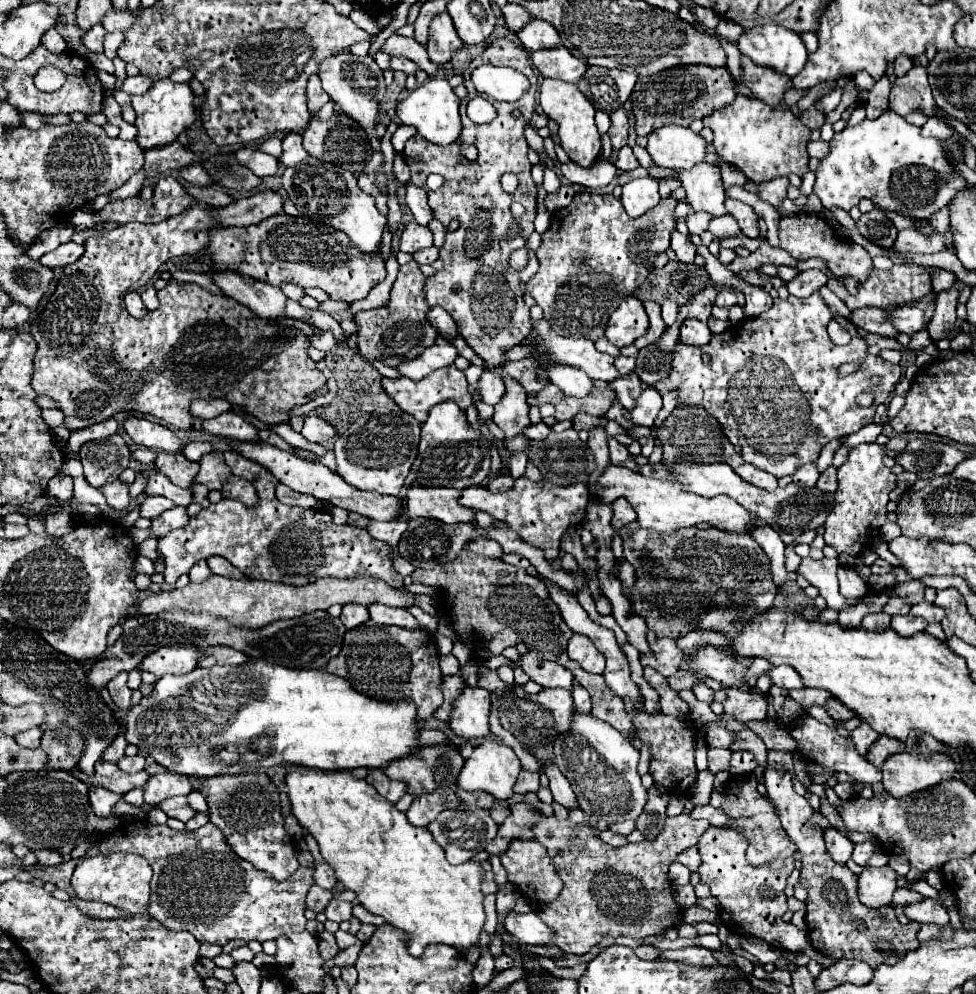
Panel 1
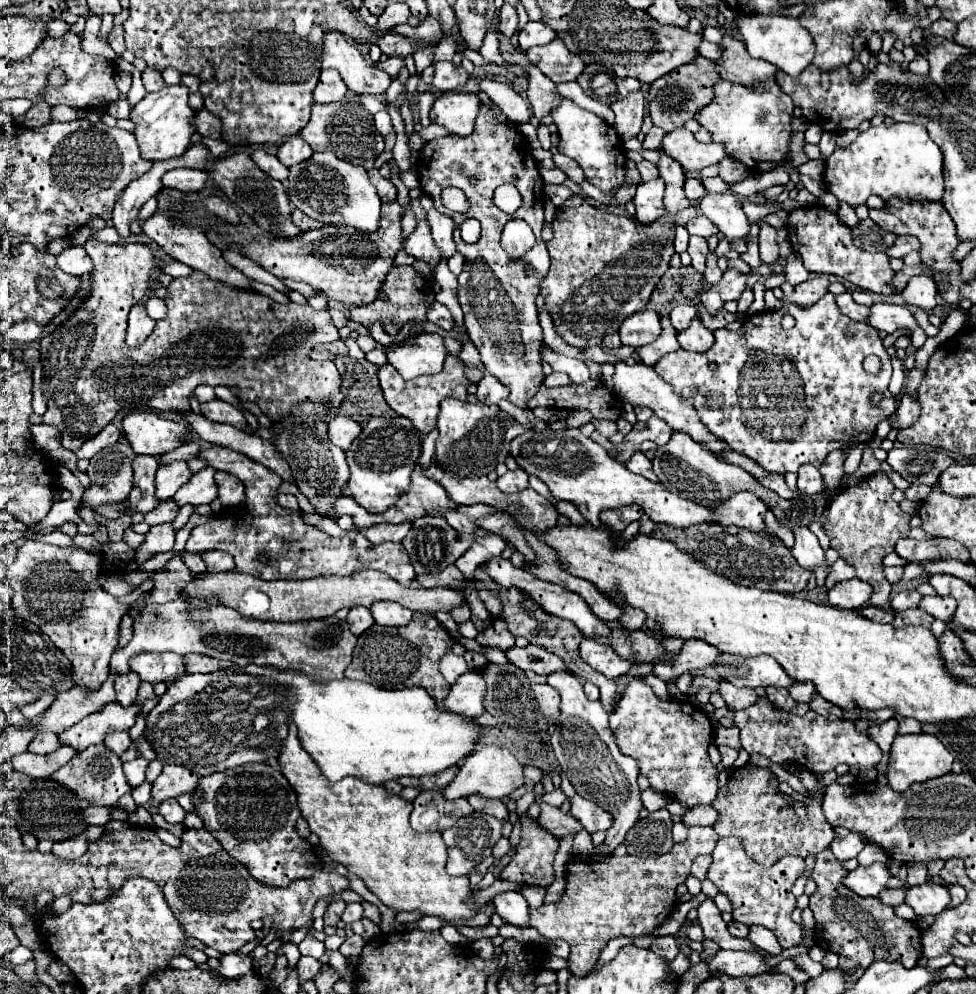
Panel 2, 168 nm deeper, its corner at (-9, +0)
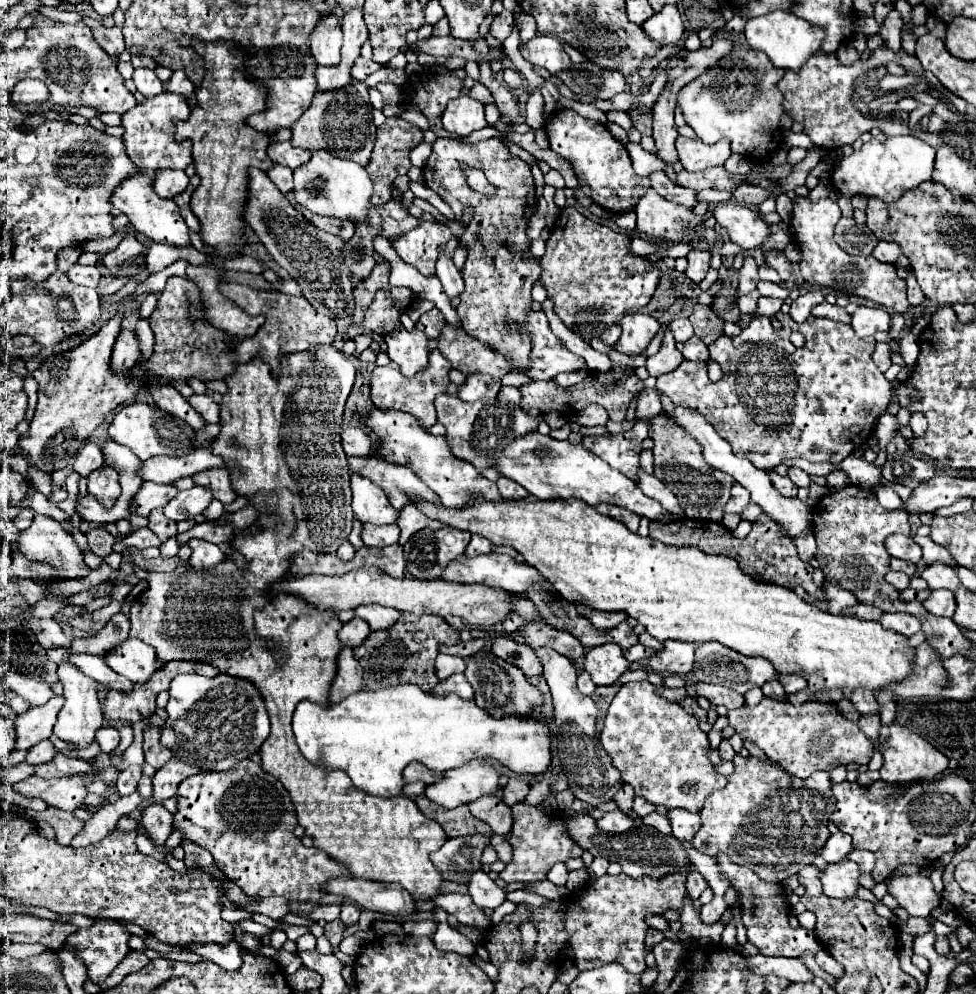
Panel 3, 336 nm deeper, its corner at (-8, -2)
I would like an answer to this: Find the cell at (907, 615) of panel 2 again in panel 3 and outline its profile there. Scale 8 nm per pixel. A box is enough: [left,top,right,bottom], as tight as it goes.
[880,613,920,637]

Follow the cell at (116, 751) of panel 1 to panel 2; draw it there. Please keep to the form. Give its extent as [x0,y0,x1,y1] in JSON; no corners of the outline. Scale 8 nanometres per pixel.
[105,731,133,755]

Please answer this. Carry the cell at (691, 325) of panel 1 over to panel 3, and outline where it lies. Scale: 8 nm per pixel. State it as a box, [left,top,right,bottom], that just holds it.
[678,337,708,361]

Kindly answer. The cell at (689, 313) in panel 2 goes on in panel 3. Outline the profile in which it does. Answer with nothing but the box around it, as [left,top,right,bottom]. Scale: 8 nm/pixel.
[670,317,694,341]

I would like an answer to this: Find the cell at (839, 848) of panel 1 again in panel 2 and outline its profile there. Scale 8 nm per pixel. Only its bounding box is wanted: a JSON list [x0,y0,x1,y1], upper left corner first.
[829,833,867,861]

